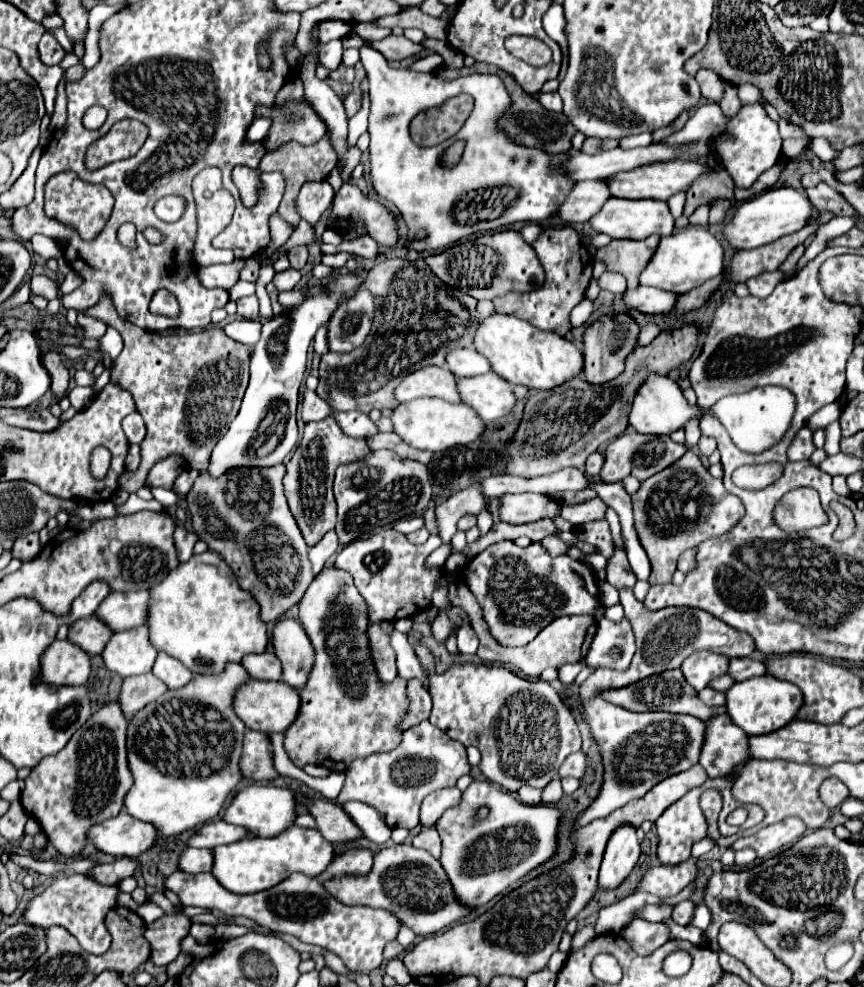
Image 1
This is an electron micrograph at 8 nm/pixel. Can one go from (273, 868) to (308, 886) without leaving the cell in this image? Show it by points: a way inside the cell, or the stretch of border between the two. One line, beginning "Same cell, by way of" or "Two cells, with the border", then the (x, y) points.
Two cells, with the border (259, 892), (281, 883), (292, 873), (300, 872), (308, 877), (317, 877), (328, 867)

